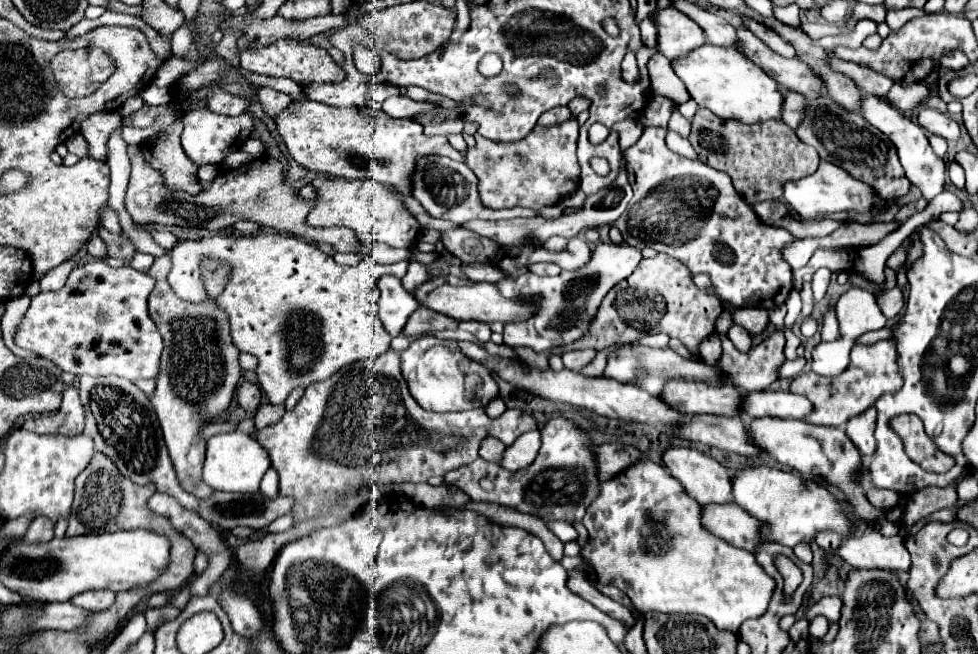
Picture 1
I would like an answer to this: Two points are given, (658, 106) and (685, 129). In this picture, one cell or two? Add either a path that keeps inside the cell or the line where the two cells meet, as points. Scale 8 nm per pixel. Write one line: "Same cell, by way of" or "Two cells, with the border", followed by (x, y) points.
Two cells, with the border (668, 128), (668, 122), (672, 117), (674, 108), (677, 107)

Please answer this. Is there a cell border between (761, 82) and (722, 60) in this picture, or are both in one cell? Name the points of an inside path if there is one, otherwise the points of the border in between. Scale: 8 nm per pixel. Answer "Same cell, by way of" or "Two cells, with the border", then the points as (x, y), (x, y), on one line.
Same cell, by way of (738, 81)

